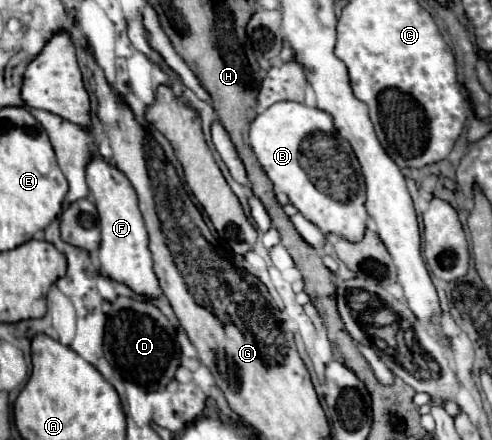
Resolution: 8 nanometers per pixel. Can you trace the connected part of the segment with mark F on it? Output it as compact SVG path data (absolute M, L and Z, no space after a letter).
M93 155L85 167L85 177L89 185L89 201L97 207L97 223L101 230L99 246L99 273L127 283L139 295L161 297L159 281L153 273L153 259L147 247L147 231L143 217L137 207L137 195L129 185L127 177L109 161L99 155Z

